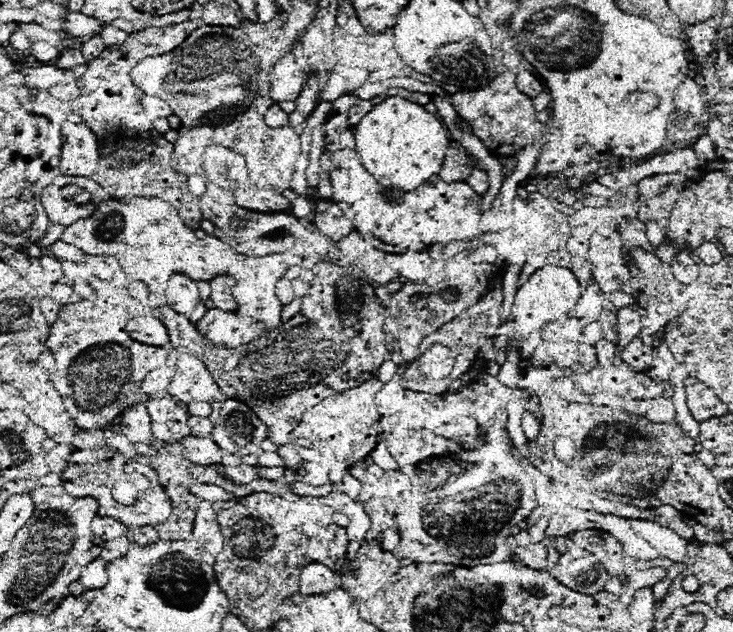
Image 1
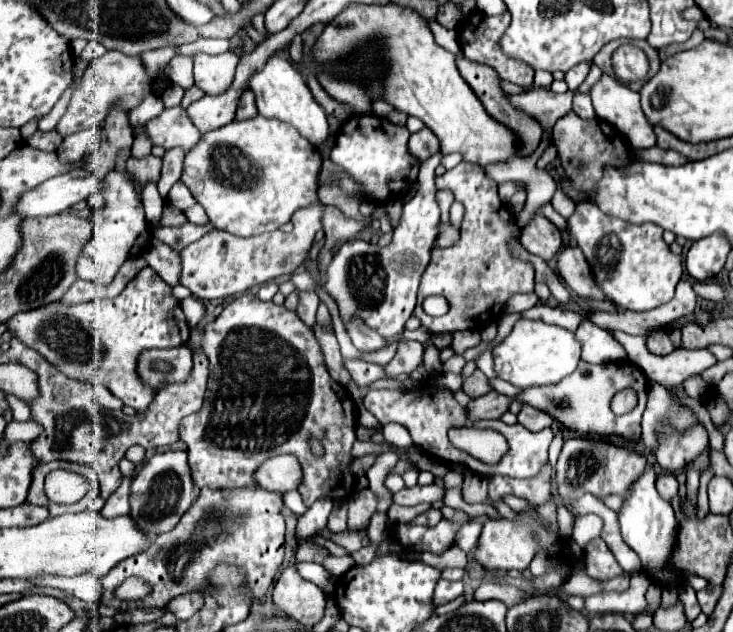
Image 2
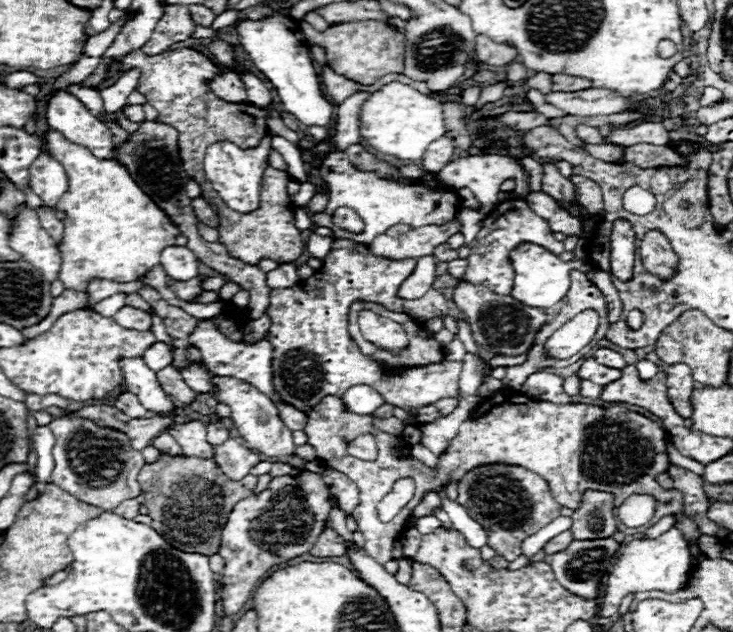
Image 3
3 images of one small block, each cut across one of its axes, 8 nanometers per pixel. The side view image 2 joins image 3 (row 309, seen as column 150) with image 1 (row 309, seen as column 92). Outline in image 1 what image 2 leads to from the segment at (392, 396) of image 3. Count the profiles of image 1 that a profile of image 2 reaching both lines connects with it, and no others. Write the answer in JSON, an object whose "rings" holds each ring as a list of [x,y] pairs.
{"rings":[[[320,262],[314,272],[316,276],[310,282],[308,294],[302,298],[298,320],[294,320],[292,328],[278,328],[268,338],[260,336],[260,340],[242,344],[240,348],[216,348],[208,344],[196,332],[196,324],[168,304],[150,310],[152,316],[166,324],[170,344],[198,356],[226,398],[236,398],[254,408],[276,444],[292,440],[292,430],[298,426],[304,410],[316,406],[326,396],[344,392],[348,388],[344,382],[374,376],[380,364],[390,358],[384,334],[384,308],[372,284],[332,262]]]}

